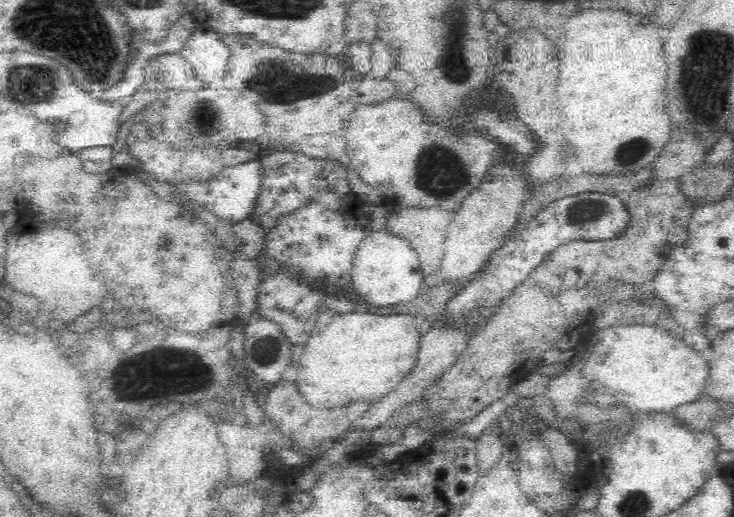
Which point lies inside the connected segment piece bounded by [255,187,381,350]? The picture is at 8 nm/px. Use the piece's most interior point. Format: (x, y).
(313, 245)

